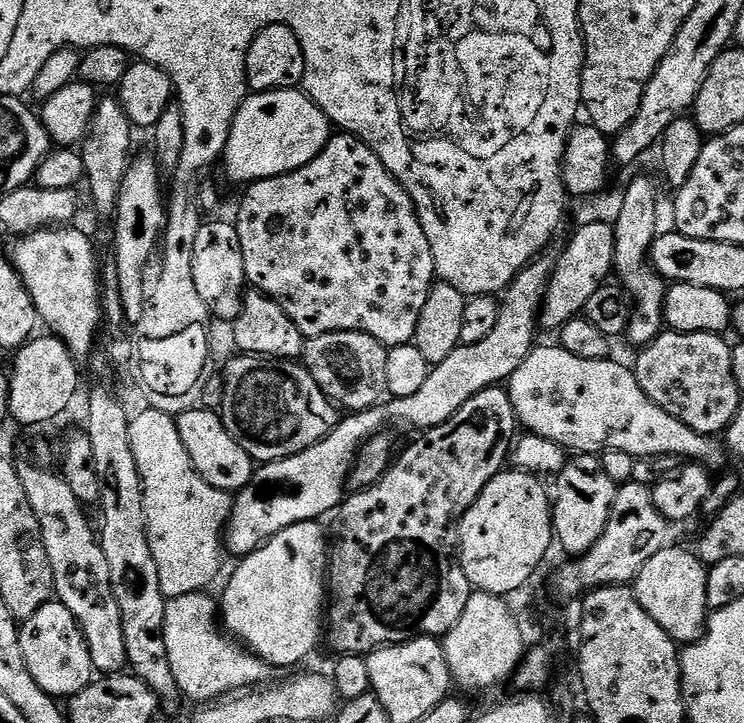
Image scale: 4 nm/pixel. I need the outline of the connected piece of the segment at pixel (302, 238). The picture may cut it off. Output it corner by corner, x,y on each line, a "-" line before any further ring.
336,134
328,141
328,145
320,151
320,155
314,157
306,166
302,166
298,170
294,170
285,176
275,176
269,180
258,180
255,184
247,185
244,201
240,204
240,213
234,217
234,223
238,230
238,238
242,242
242,262
246,266
246,278
248,284
255,291
269,296
290,318
290,322
294,322
294,326
298,326
298,330
305,338
309,336
321,336
322,334
330,334
331,332
365,332
373,336
378,342
382,342
384,347
397,348
403,344
411,344
415,341
416,331
418,330
418,318
422,314
422,306
426,306
426,298
432,292
432,286
437,279
436,267
434,266
434,254
430,254
430,242
426,242
426,230
422,230
420,219
416,213
416,208
412,205
412,199
406,194
406,190
400,185
396,179
390,174
390,170
386,170
386,166
382,166
382,162
378,158
378,154
374,154
374,150
370,150
370,146
366,146
358,137
347,134

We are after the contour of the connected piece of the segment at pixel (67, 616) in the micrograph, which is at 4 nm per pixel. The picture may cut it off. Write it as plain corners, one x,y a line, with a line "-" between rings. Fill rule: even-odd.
49,602
42,606
42,610
38,610
38,614
23,621
19,629
22,658
26,658
26,666
30,674
34,674
34,682
38,682
38,686
42,686
46,694
57,698
71,698
80,695
85,686
93,683
94,673
86,638
74,614
70,614
66,606

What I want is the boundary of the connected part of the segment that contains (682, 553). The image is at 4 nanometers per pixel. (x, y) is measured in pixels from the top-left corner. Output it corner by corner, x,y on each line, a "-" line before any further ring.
666,546
642,566
634,581
634,591
642,610
670,634
677,645
695,644
704,634
710,615
706,602
706,578
708,568
695,551

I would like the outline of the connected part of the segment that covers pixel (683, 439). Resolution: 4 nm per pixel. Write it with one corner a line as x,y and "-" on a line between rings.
537,346
532,353
514,370
514,374
506,381
508,397
516,411
517,421
525,424
528,432
538,434
542,438
550,438
550,442
558,442
572,454
600,454
605,450
613,452
622,450
635,456
674,456
688,462
703,464
709,470
720,468
724,464
726,448
719,439
710,436
699,436
690,426
678,422
662,406
658,406
638,386
636,373
631,367
619,364
615,358
606,360
587,360
574,358
559,346
543,348

